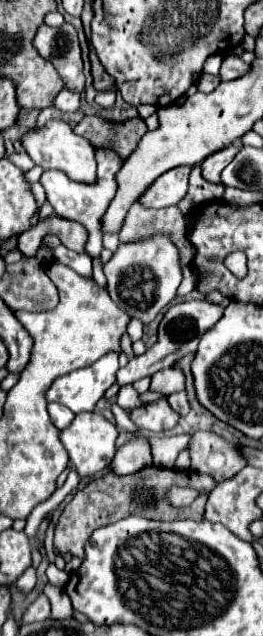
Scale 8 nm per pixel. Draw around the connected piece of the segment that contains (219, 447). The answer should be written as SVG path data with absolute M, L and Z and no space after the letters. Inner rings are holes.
M195 432L187 448L194 471L211 474L215 482L223 482L245 468L245 458L239 446L241 444L229 444L213 432ZM203 460L207 460L207 464L201 464Z

